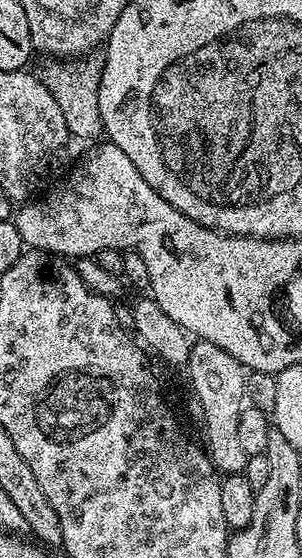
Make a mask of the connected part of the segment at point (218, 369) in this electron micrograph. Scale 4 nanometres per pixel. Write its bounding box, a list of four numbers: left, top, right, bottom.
[186,340,250,475]

